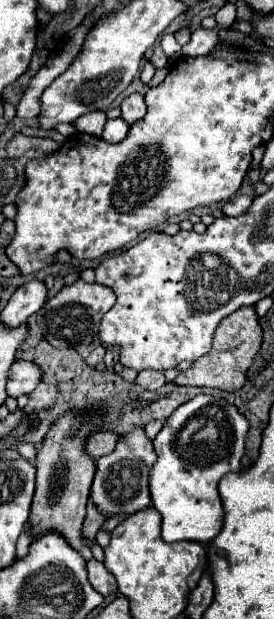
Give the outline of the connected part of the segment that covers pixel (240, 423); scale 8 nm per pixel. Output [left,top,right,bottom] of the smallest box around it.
[149,395,247,543]

